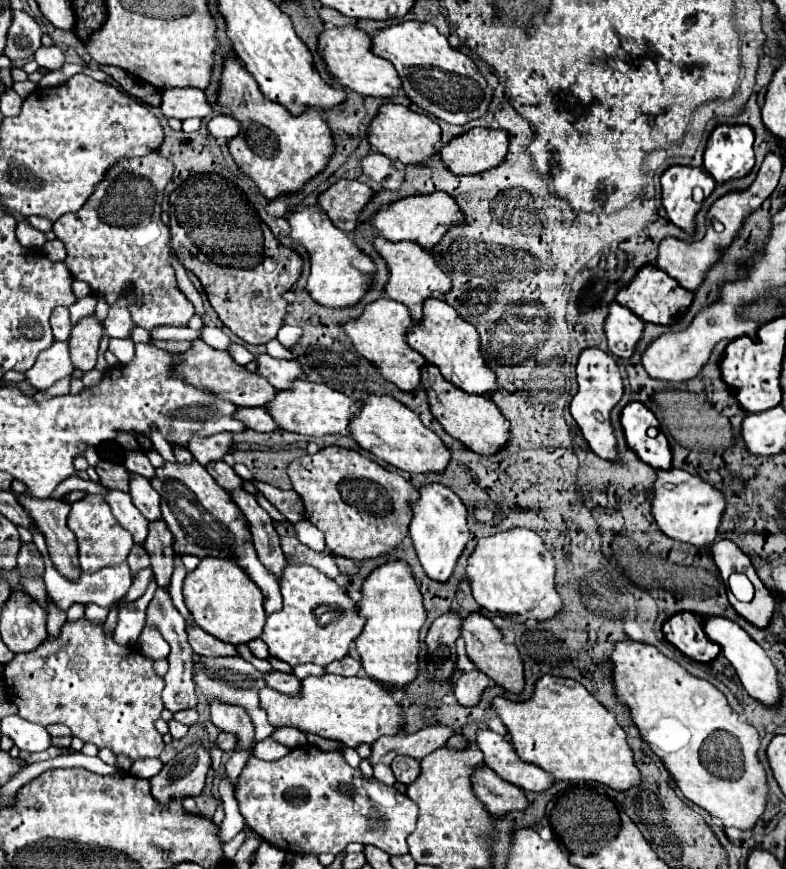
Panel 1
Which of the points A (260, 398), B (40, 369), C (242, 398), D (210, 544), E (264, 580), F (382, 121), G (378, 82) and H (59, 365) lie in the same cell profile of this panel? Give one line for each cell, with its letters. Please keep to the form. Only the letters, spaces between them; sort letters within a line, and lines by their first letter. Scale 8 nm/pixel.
A C
B H
D E
F
G

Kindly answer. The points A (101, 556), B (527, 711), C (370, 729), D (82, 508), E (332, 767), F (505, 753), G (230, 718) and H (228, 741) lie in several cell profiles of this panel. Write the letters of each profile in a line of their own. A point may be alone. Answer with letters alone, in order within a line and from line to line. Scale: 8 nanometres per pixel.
A D
B
C
E
F
G
H

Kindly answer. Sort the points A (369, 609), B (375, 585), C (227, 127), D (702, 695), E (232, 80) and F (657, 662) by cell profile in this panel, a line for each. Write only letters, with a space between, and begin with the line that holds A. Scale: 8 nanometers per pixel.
A B
C
D F
E

